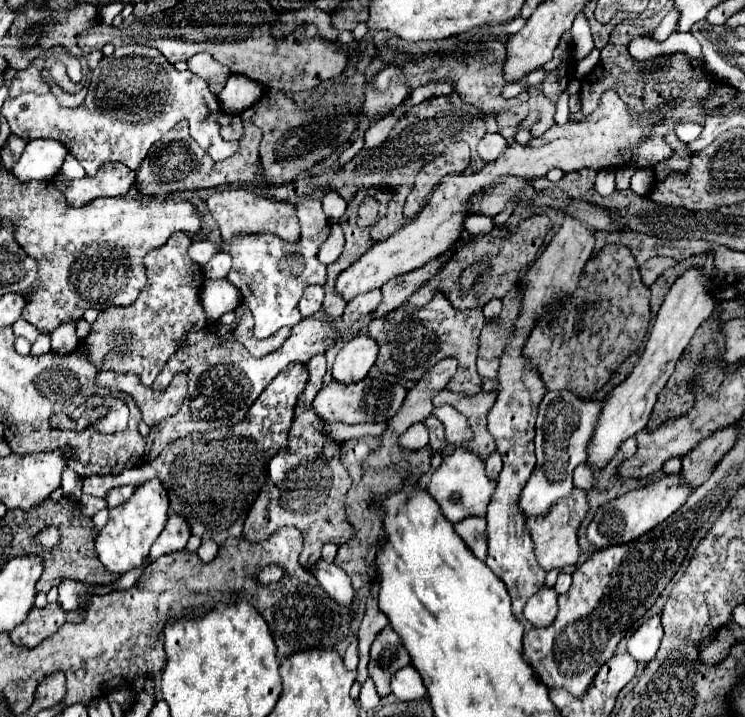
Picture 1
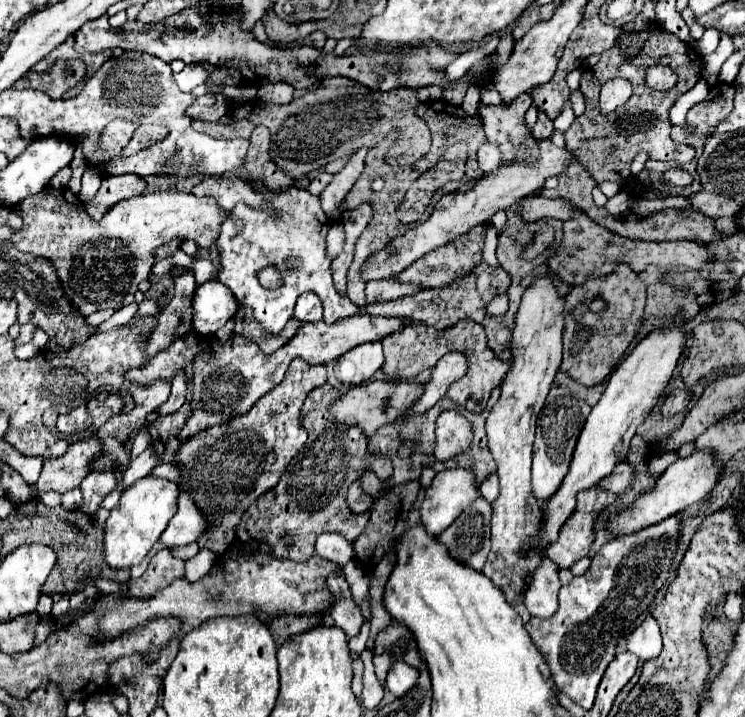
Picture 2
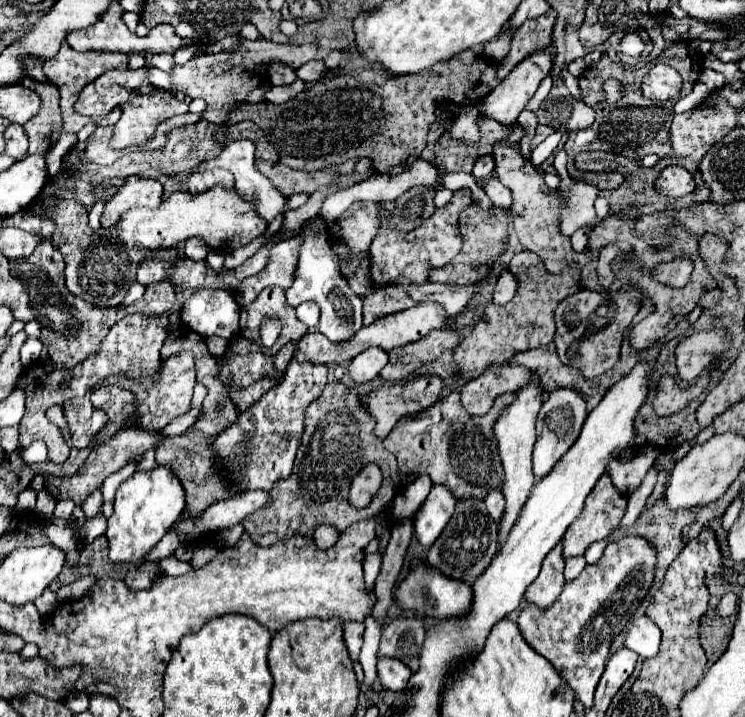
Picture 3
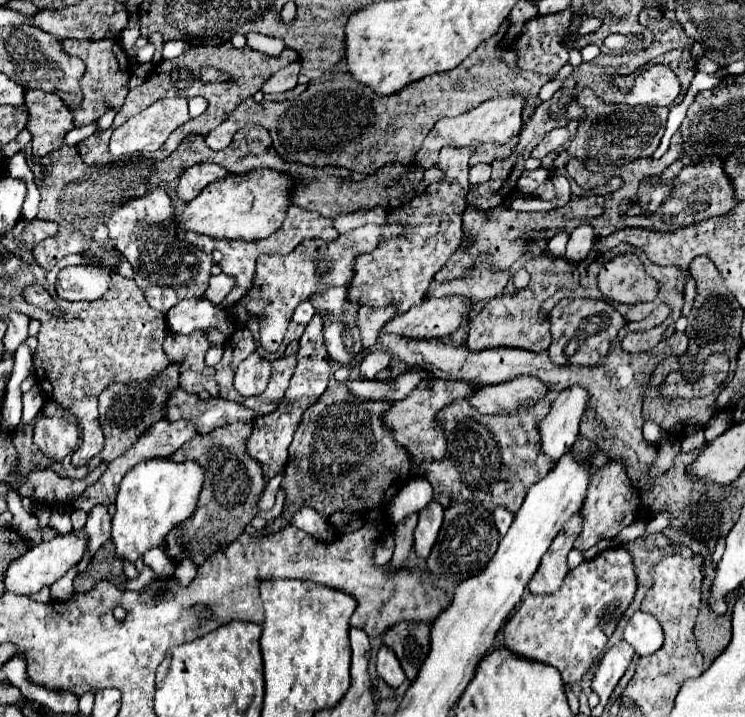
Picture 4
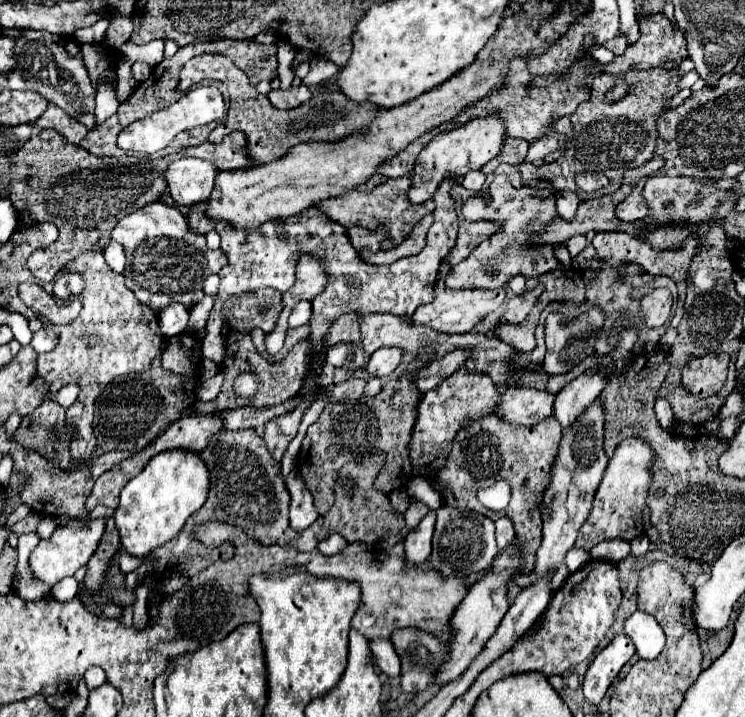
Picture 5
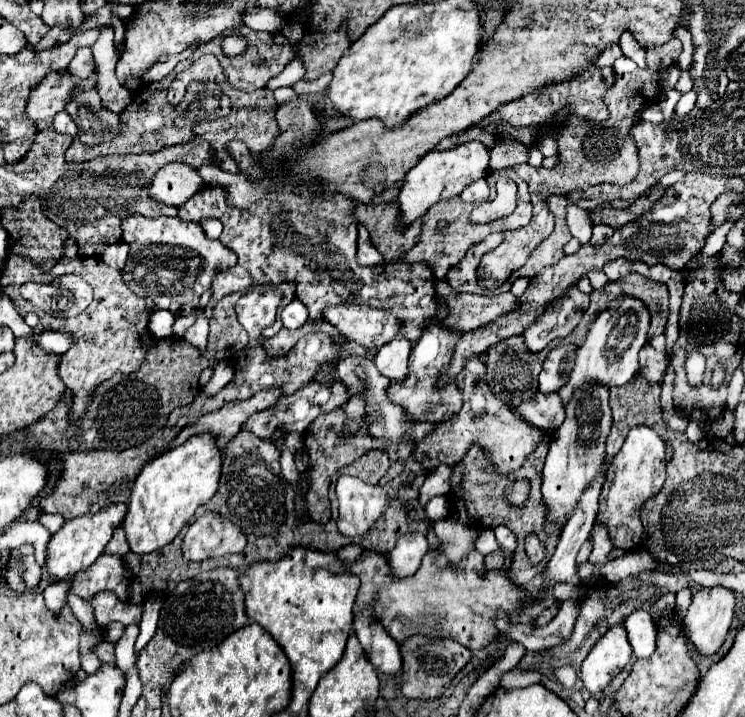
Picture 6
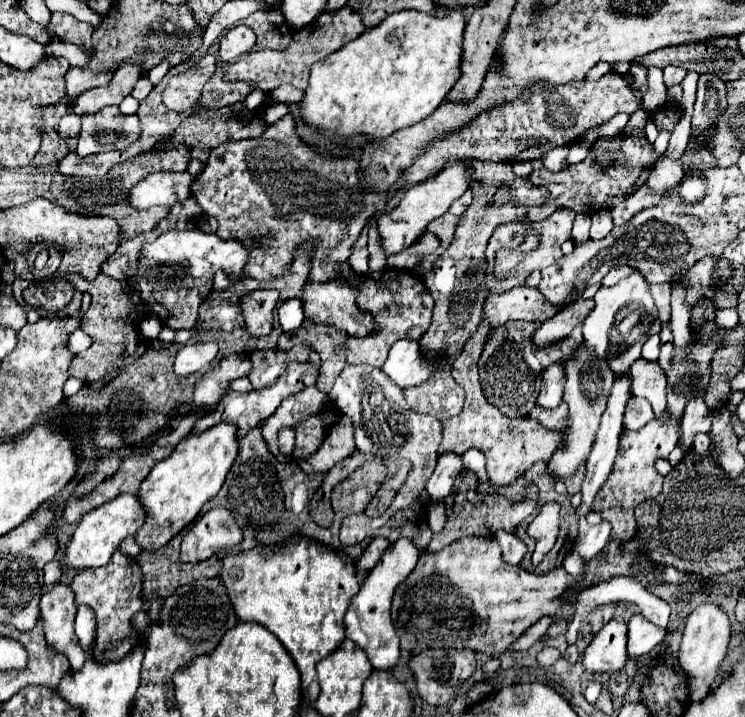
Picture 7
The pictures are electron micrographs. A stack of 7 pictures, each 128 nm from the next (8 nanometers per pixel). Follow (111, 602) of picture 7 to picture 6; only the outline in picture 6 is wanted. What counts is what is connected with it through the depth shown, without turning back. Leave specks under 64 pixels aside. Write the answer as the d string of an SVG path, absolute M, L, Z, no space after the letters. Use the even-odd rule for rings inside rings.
M102 554L92 568L74 574L70 590L84 600L90 600L100 592L114 592L122 602L128 602L128 586L132 580L134 574L120 556Z

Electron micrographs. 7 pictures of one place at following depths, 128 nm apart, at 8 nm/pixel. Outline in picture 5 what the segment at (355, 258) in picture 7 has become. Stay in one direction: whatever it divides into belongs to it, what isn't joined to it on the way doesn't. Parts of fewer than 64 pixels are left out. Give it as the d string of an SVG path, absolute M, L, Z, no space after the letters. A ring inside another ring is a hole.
M352 226L348 232L350 232L350 242L352 242L352 246L354 246L358 252L360 252L360 248L372 248L372 252L376 252L376 250L380 248L380 244L382 244L382 240L378 240L376 234L368 232L366 228Z

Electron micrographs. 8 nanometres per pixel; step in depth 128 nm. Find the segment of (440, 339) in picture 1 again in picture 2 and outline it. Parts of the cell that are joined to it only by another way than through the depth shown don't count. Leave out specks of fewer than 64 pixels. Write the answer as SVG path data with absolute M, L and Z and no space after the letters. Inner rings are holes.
M460 320L456 326L442 332L438 332L432 326L412 322L412 326L406 326L404 330L388 336L386 340L382 340L382 344L386 356L382 370L392 380L414 380L422 370L434 366L446 352L466 352L468 374L464 376L464 396L458 396L458 404L462 404L470 412L484 412L490 392L504 382L504 376L508 374L510 368L510 362L502 362L486 346L484 328L476 322L466 322L466 320Z

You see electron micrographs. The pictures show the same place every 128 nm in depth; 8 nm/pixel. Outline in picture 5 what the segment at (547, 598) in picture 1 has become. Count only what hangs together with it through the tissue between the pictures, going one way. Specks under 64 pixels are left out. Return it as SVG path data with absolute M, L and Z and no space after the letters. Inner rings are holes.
M598 396L594 400L594 404L590 404L586 408L586 412L580 416L580 420L576 420L576 424L572 424L572 428L568 428L568 432L562 432L562 442L558 446L556 464L552 464L552 476L550 476L548 488L542 496L542 500L548 498L548 508L544 508L544 512L542 512L544 536L542 536L542 546L538 550L536 570L530 576L516 576L512 580L520 588L534 584L548 570L554 572L552 586L554 588L564 586L564 580L570 574L566 568L566 562L564 562L566 552L574 546L574 542L578 538L578 530L592 510L592 500L594 500L596 488L598 488L604 468L608 464L608 456L604 454L604 448L602 448L602 438L604 438L604 408L602 408L600 396Z

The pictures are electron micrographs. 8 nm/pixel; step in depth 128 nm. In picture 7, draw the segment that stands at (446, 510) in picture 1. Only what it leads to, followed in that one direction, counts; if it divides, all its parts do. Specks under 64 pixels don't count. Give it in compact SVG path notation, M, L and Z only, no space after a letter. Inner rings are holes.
M400 538L396 544L390 544L386 552L380 556L378 564L366 574L366 578L362 580L360 592L350 600L350 606L346 610L346 616L344 616L346 636L366 652L370 664L376 670L392 670L400 658L400 648L398 648L400 644L390 618L390 604L392 604L396 586L402 584L406 576L414 570L418 556L420 556L420 550L416 550L412 540L408 538Z

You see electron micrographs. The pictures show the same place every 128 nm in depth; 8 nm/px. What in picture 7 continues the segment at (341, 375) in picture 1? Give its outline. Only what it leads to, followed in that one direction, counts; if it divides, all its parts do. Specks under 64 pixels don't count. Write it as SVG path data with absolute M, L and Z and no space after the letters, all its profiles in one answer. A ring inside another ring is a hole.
M398 340L390 348L390 354L382 372L388 374L396 384L400 384L400 388L408 388L408 386L418 386L426 382L428 378L432 378L434 370L442 366L444 366L444 360L438 360L438 362L424 360L424 356L420 354L418 342Z

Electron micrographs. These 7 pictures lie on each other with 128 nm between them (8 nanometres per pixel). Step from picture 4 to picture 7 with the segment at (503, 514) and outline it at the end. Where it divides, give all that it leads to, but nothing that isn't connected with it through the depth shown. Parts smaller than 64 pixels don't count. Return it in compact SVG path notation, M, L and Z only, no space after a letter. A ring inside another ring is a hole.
M504 530L496 532L494 538L496 538L496 540L500 542L500 546L502 546L502 558L504 558L504 562L508 562L508 564L512 564L512 566L518 566L518 564L522 562L524 554L526 554L526 546L524 546L514 534L508 534L508 532L504 532Z

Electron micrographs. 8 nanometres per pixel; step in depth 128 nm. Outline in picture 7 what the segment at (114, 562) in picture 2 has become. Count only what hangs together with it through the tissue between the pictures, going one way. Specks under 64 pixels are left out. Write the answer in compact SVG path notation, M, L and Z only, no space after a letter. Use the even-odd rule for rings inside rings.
M220 422L202 434L188 434L168 458L160 460L152 468L150 476L142 482L142 488L138 492L138 498L148 514L144 526L136 532L136 542L140 548L158 550L166 546L182 528L186 528L198 516L200 508L220 492L236 456L236 426Z

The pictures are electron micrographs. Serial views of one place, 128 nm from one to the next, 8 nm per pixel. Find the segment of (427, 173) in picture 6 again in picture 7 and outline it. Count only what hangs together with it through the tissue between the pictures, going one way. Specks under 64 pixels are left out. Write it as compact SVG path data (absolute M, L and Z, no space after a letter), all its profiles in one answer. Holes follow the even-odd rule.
M454 160L454 162L448 162L438 176L408 188L404 198L402 198L402 202L390 214L384 212L376 220L378 234L380 234L380 244L384 248L384 254L386 256L398 254L404 248L412 246L416 240L420 240L424 236L424 232L426 232L426 226L432 220L436 220L438 216L442 216L450 208L450 204L468 190L468 186L470 186L470 180L468 180L466 162Z

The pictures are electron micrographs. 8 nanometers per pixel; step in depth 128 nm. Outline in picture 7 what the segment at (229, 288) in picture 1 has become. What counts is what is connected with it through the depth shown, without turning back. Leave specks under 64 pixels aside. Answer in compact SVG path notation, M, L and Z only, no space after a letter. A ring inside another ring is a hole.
M156 316L144 318L144 320L140 322L140 332L142 332L142 336L148 338L148 340L154 340L160 330L162 330L162 322L160 322Z

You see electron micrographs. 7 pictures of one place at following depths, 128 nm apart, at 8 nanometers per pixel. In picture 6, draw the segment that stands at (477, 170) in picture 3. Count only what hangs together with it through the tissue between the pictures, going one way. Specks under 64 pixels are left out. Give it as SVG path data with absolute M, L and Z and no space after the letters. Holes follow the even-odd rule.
M480 178L480 180L476 180L476 182L472 182L462 194L460 194L460 198L464 200L464 202L484 202L484 200L488 200L488 184L486 184L486 178Z

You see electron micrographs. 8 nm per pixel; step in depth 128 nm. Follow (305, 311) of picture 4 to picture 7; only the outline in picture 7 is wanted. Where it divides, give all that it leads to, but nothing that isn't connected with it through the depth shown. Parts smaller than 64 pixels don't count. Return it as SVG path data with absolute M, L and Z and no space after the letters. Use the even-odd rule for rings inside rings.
M292 298L286 300L280 308L278 308L278 318L280 318L280 326L284 332L294 332L300 328L300 324L304 322L304 310L302 310L302 302Z

